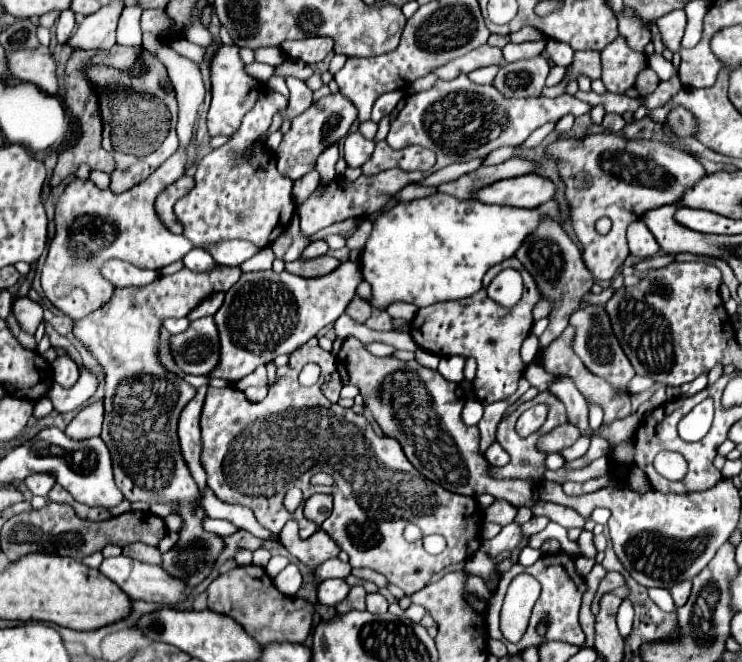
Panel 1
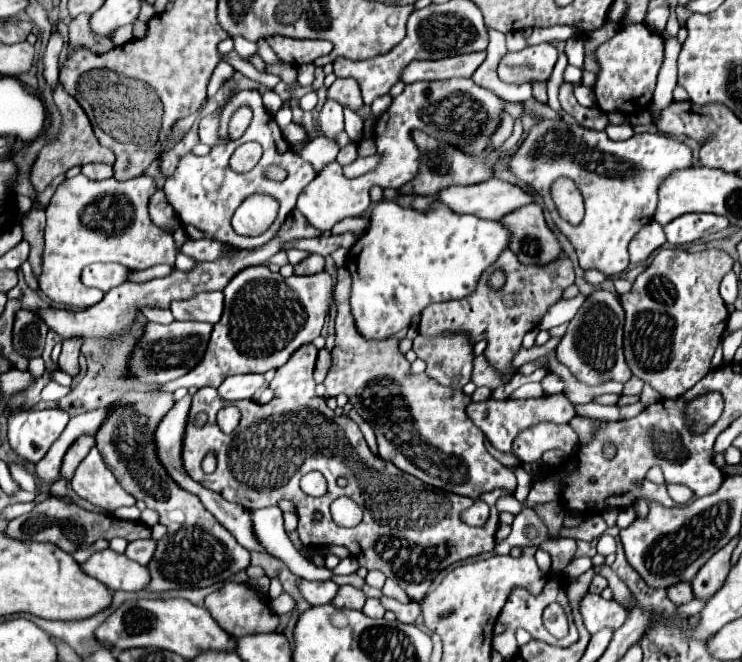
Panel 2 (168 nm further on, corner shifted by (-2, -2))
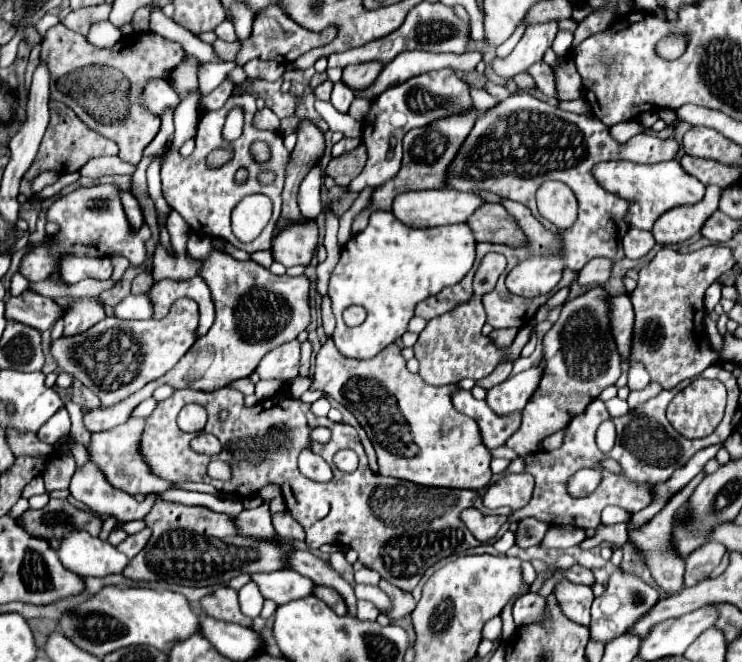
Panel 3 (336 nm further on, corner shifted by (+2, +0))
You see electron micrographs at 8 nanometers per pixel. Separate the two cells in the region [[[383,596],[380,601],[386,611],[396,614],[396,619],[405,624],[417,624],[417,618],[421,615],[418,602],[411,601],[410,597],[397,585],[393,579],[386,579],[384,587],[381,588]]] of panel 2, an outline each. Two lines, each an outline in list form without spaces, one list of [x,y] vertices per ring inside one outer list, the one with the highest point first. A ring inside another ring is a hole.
[[[386,579],[386,583],[384,583],[384,587],[381,588],[384,596],[388,598],[392,598],[400,603],[407,604],[407,602],[411,602],[410,597],[400,588],[400,585],[397,585],[396,581],[393,579]]]
[[[382,596],[380,601],[386,611],[396,614],[396,619],[405,624],[417,624],[417,618],[421,615],[421,608],[418,602],[411,601],[407,604],[400,603],[392,598]]]

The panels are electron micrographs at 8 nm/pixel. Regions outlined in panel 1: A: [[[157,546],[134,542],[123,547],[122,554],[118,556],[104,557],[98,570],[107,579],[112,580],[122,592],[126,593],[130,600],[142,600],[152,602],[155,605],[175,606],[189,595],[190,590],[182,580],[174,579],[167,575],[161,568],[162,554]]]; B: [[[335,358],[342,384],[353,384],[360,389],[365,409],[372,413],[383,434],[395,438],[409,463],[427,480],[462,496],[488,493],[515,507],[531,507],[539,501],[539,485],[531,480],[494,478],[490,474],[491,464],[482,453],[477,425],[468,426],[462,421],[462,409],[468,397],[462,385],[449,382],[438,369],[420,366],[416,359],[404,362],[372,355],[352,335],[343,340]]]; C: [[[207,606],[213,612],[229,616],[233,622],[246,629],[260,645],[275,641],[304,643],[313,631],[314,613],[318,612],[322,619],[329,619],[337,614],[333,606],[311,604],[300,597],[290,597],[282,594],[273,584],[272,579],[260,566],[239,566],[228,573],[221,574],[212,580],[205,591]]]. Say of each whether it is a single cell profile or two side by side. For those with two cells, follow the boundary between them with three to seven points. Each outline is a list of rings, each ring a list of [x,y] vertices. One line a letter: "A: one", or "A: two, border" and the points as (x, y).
A: two, border (121, 554), (129, 555), (146, 563), (160, 565)
B: one
C: one

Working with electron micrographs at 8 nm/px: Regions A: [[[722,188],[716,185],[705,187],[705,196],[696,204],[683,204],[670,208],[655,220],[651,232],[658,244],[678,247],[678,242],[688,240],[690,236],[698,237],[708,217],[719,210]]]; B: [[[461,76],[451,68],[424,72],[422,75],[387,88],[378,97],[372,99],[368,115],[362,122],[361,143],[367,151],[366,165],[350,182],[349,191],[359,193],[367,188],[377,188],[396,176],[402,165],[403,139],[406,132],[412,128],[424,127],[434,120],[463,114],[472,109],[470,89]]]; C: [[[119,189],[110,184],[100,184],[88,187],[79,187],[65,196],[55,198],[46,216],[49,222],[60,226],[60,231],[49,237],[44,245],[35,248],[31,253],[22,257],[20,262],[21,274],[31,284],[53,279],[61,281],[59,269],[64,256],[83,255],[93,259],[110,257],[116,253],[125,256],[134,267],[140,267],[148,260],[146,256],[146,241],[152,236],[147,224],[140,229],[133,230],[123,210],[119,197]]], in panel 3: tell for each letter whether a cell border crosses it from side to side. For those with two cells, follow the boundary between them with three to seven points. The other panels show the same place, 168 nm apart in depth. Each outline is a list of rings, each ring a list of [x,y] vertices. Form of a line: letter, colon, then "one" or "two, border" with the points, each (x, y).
A: one
B: one
C: one

